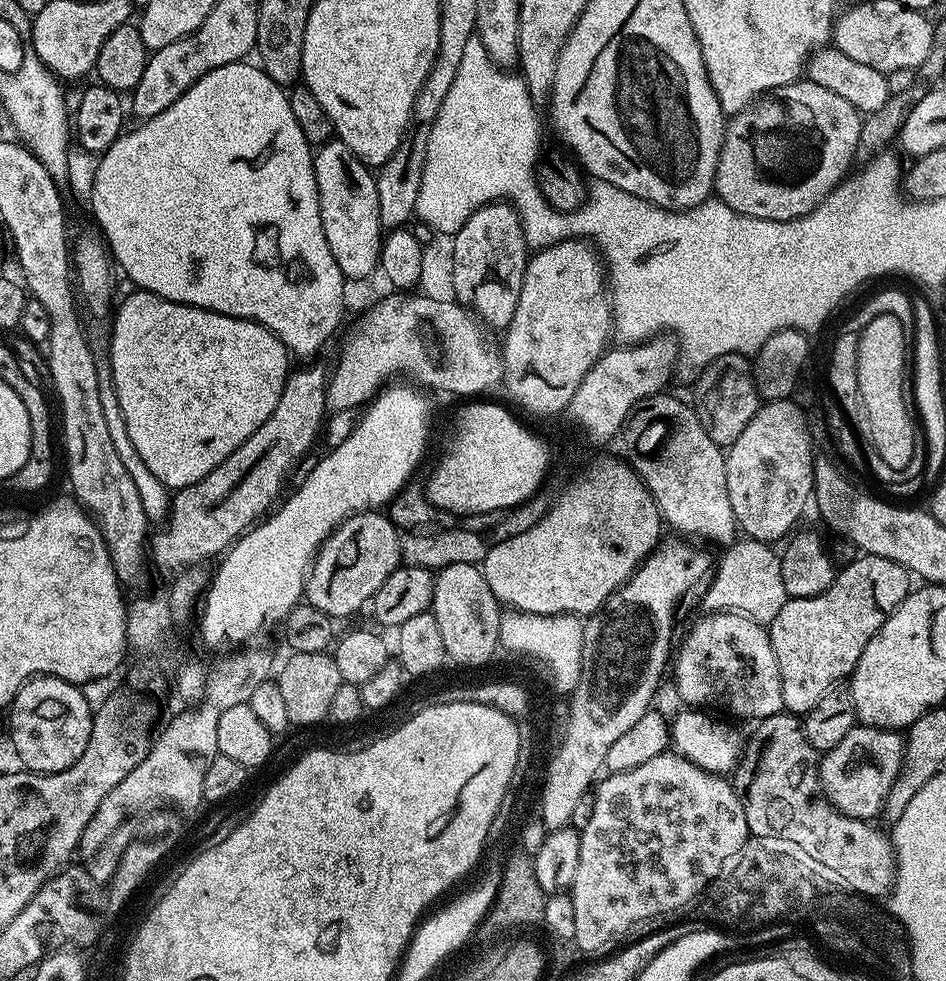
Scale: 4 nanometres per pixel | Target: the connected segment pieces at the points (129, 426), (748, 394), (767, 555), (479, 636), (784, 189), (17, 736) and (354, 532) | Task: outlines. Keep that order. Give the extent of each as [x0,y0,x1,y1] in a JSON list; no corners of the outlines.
[[107,290,290,490],[694,352,762,446],[702,538,790,626],[430,563,502,668],[715,78,862,220],[7,676,94,772],[304,510,401,618]]

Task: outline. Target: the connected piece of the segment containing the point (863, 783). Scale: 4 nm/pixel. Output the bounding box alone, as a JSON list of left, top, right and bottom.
[819,726,906,822]

